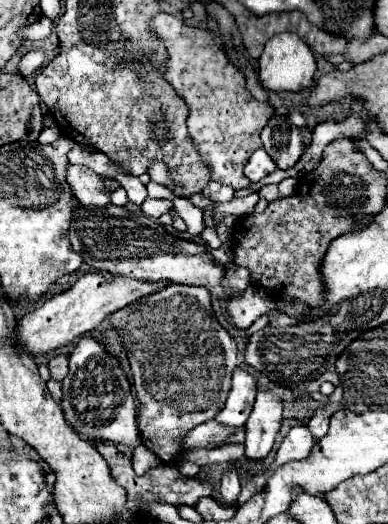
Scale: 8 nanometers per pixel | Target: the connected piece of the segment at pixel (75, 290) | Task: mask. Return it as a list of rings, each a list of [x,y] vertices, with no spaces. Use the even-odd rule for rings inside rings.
[[[88,273],[82,275],[70,291],[54,295],[52,299],[46,299],[42,305],[38,305],[34,311],[26,313],[20,323],[16,325],[16,345],[26,355],[46,355],[58,347],[64,347],[72,343],[76,337],[82,337],[84,333],[96,329],[110,313],[130,305],[132,301],[146,297],[148,293],[154,293],[162,289],[166,283],[144,283],[136,279],[116,277],[114,281],[106,281],[106,275],[102,273]]]

